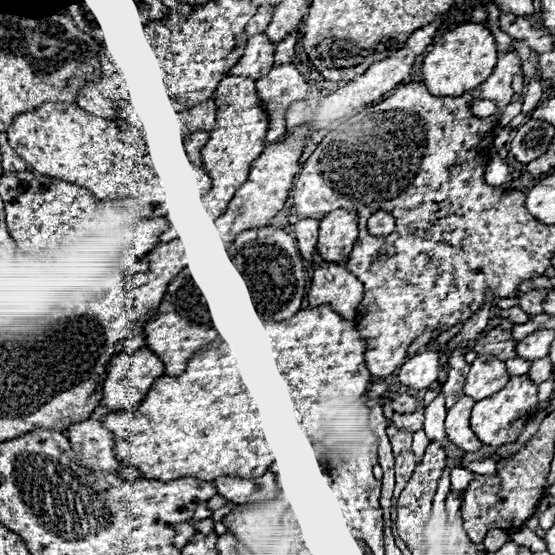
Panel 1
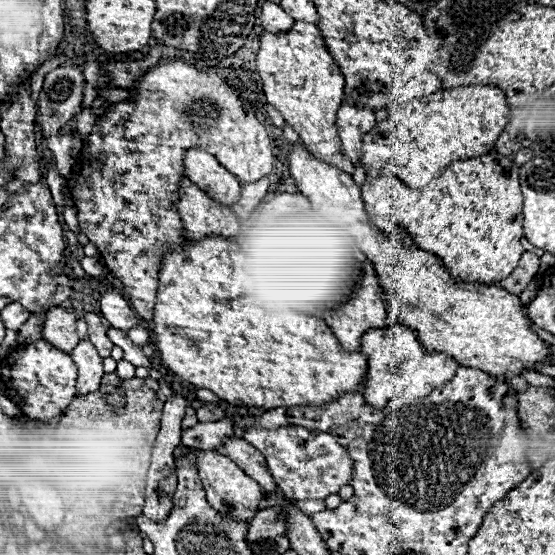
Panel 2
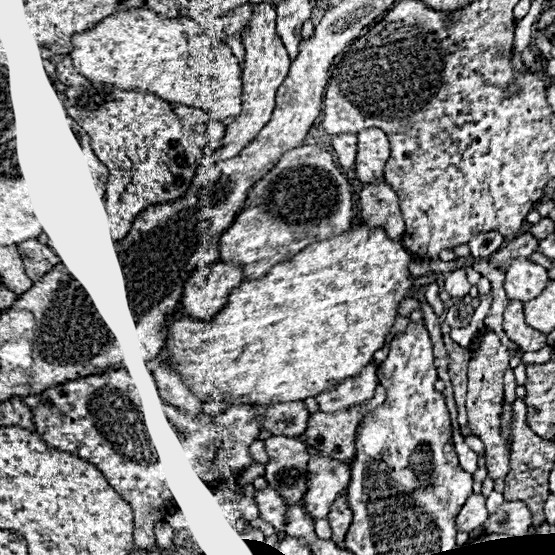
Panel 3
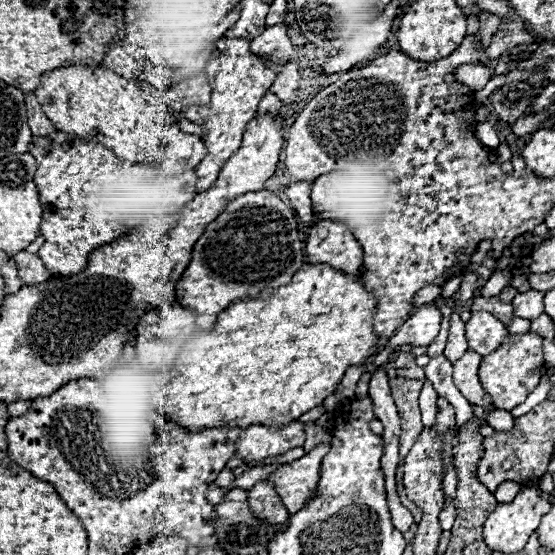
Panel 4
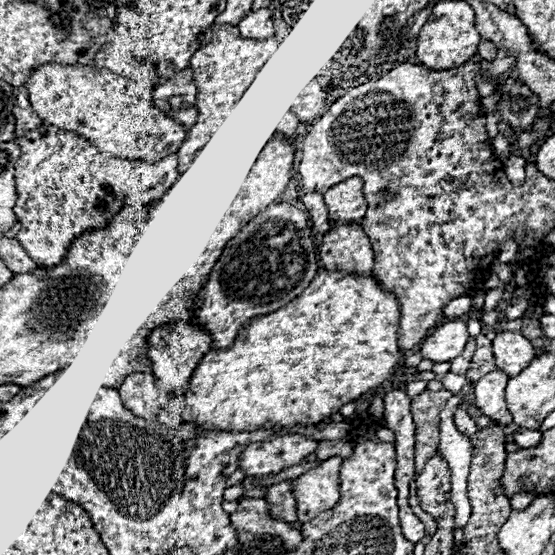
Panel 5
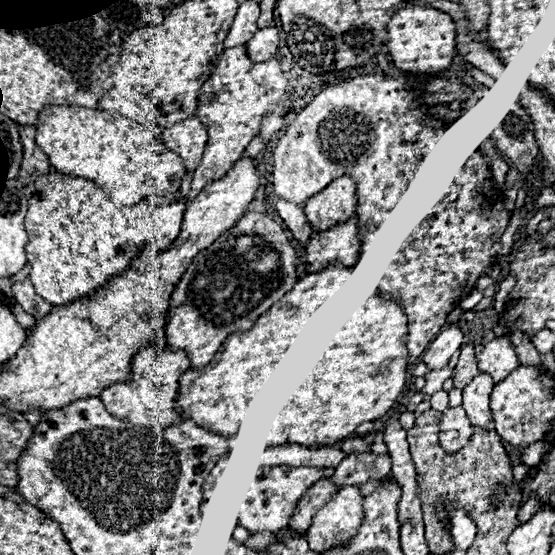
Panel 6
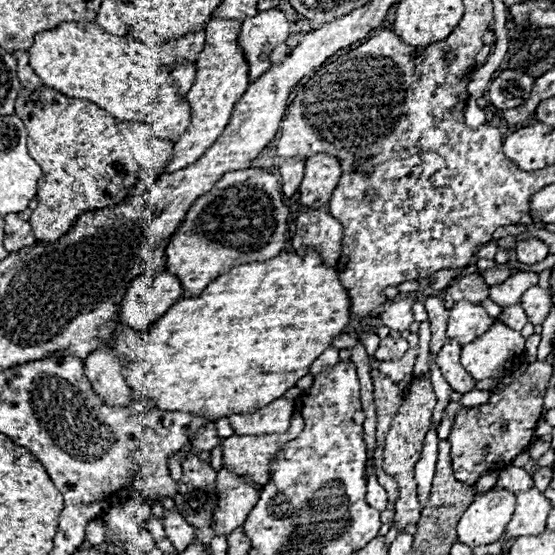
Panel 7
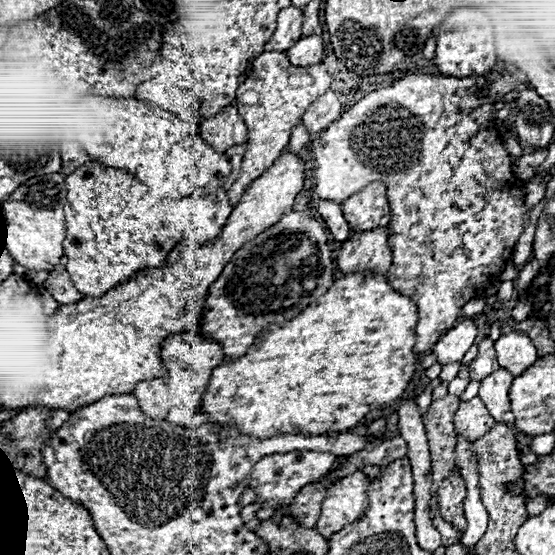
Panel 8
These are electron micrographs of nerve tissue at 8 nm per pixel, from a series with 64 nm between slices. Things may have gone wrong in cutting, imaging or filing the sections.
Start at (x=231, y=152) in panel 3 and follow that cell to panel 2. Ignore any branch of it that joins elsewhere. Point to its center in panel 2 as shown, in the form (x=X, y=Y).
(x=301, y=82)

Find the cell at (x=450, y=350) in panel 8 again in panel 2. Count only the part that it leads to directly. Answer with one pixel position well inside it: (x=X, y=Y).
(x=116, y=309)

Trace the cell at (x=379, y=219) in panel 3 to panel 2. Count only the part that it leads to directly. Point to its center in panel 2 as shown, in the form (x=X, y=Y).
(x=201, y=216)

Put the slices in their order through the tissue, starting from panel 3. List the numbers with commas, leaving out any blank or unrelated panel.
3, 7, 1, 4, 5, 8, 6, 2

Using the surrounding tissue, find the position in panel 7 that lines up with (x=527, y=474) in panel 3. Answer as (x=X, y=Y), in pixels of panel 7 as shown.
(x=437, y=518)

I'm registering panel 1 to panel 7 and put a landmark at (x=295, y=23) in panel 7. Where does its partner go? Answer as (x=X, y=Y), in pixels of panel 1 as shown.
(x=312, y=80)

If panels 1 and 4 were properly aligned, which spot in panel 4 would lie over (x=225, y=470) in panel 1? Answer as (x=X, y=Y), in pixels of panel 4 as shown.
(x=251, y=425)

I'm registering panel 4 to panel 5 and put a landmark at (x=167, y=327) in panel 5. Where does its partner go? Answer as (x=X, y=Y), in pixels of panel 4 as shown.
(x=150, y=314)

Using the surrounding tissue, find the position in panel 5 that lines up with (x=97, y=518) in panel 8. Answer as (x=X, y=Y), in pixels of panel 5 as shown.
(x=96, y=520)

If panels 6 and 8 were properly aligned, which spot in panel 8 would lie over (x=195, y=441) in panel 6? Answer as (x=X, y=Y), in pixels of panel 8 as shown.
(x=231, y=438)

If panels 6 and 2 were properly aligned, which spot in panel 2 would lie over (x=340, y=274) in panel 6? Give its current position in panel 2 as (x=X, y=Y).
(x=207, y=253)

